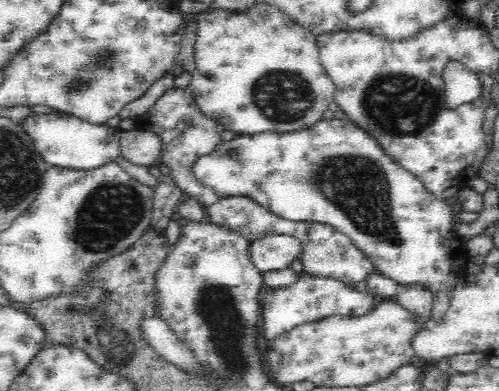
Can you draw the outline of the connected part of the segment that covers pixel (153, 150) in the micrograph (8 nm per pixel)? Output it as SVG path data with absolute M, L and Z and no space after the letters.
M135 127L120 132L120 154L131 162L150 167L161 160L161 138L151 130Z

